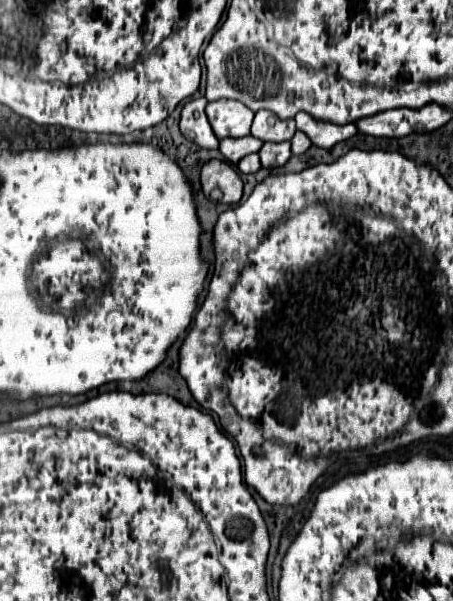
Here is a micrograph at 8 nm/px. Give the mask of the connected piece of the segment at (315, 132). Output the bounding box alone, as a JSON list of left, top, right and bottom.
[295,111,357,149]

